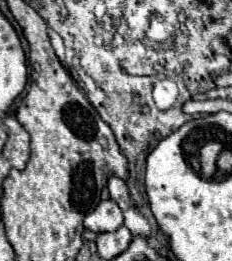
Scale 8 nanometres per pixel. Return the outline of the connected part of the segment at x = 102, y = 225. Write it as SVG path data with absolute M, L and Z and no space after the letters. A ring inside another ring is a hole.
M105 199L101 201L87 217L85 217L85 227L95 233L105 233L105 231L115 231L123 225L123 211L115 201Z

